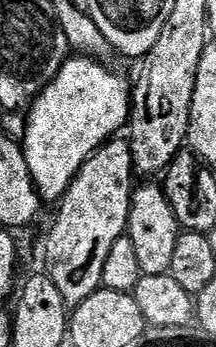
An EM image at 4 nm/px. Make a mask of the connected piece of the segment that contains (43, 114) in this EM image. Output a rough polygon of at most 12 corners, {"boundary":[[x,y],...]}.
{"boundary":[[71,56],[20,138],[34,187],[57,204],[129,123],[132,86]]}

